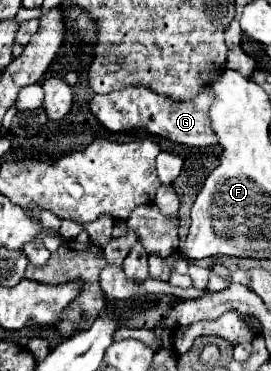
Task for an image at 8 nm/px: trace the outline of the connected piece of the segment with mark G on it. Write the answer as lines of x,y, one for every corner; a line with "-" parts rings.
125,87
119,91
111,91
107,95
95,95
89,103
89,109
97,117
97,121
109,131
145,129
153,135
161,135
179,145
207,147
217,143
215,131
211,131
211,119
207,119
211,99
215,99
215,95
211,95
211,89
199,93
191,101
173,101
145,87

